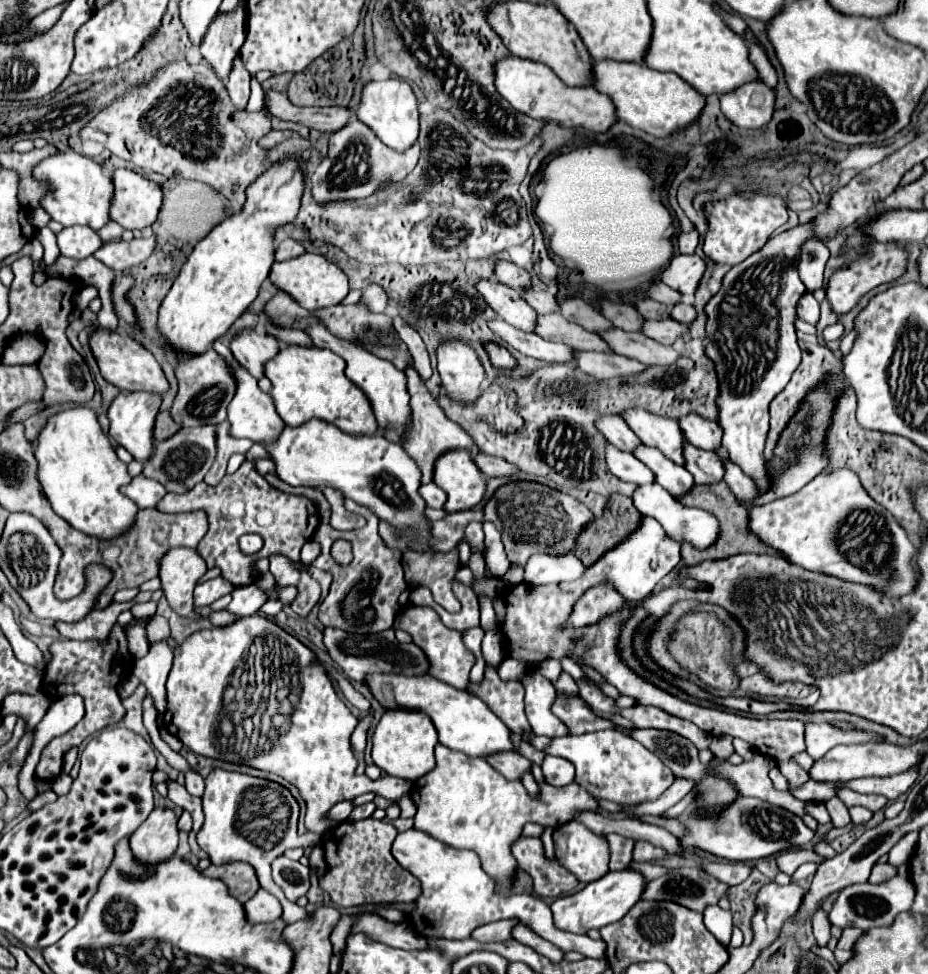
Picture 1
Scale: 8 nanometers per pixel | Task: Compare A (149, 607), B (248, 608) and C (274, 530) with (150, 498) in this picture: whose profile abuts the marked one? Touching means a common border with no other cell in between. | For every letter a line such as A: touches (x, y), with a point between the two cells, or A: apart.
A: apart
B: apart
C: touches (160, 500)

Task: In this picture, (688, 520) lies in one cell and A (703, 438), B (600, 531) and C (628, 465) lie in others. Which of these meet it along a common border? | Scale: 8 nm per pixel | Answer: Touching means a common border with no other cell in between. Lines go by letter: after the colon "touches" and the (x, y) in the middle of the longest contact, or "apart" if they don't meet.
A: apart
B: touches (636, 507)
C: touches (646, 484)

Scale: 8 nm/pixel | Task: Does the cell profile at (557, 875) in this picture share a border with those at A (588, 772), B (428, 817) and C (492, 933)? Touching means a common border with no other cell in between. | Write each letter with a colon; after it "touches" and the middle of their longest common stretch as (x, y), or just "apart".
A: apart
B: touches (512, 852)
C: apart

